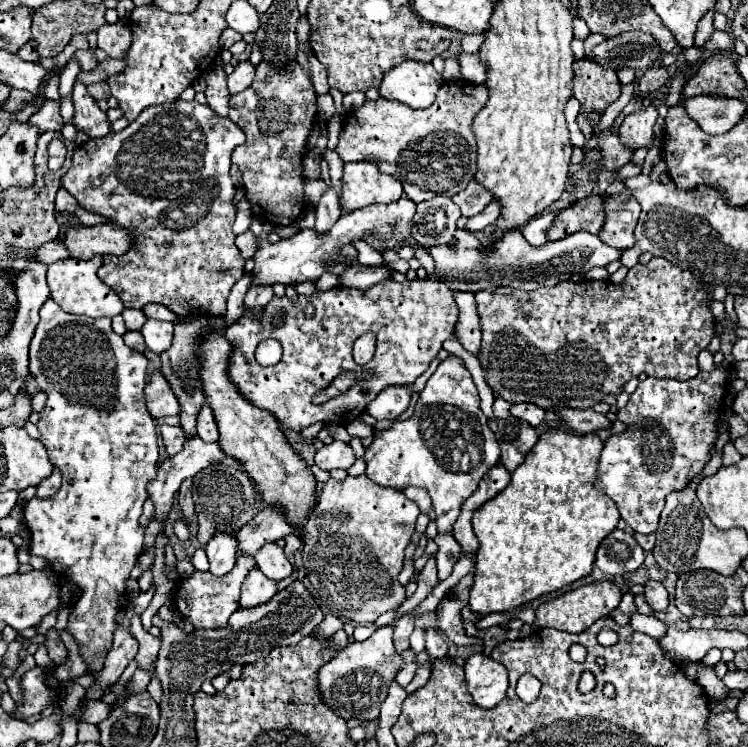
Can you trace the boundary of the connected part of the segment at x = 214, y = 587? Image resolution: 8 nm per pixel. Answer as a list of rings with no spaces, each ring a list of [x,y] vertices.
[[[238,555],[236,565],[228,575],[216,577],[210,571],[194,571],[192,577],[180,579],[174,595],[174,605],[180,611],[180,615],[194,625],[194,629],[220,629],[228,625],[228,617],[240,607],[240,587],[248,571],[254,567],[254,557],[250,555]]]

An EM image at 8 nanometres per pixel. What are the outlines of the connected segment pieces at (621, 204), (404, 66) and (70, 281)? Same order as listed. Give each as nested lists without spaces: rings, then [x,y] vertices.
[[[614,181],[604,193],[604,205],[606,223],[598,237],[610,247],[630,249],[636,243],[634,227],[640,215],[640,205],[636,203],[632,191],[628,191],[622,181]]]
[[[404,61],[384,75],[380,97],[396,99],[414,109],[426,109],[434,103],[442,83],[444,77],[432,67],[432,63]]]
[[[94,255],[92,259],[60,259],[48,267],[48,287],[50,297],[66,311],[66,313],[82,313],[90,317],[114,317],[124,311],[124,303],[120,297],[98,279],[96,271],[102,263],[100,255]]]

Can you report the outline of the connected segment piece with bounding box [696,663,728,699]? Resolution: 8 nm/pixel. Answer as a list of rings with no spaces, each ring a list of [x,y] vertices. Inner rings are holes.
[[[700,663],[700,669],[698,669],[698,679],[696,679],[702,689],[706,691],[708,697],[716,697],[716,699],[724,699],[726,697],[726,685],[722,683],[722,679],[716,677],[714,669],[704,669],[702,663]]]

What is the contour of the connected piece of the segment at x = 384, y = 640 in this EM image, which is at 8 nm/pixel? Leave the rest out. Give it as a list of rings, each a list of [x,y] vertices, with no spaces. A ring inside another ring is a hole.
[[[380,627],[366,641],[352,641],[340,649],[328,663],[324,663],[316,675],[316,689],[320,691],[322,703],[330,707],[338,717],[376,719],[380,715],[380,703],[386,699],[390,681],[402,667],[402,657],[396,653],[392,643],[394,627]]]

